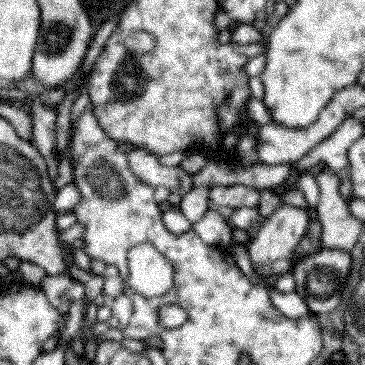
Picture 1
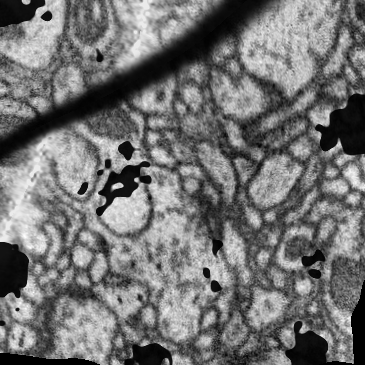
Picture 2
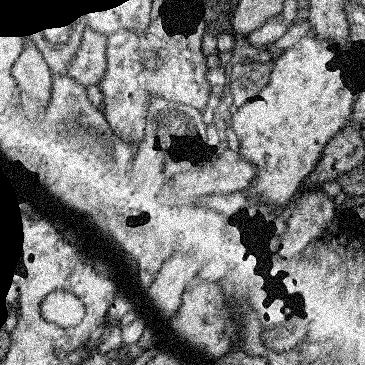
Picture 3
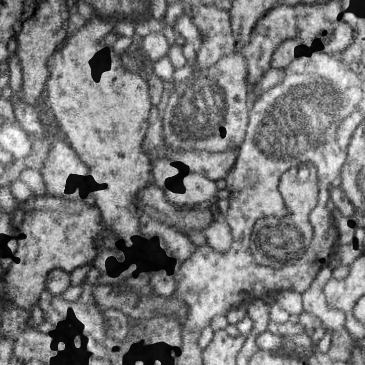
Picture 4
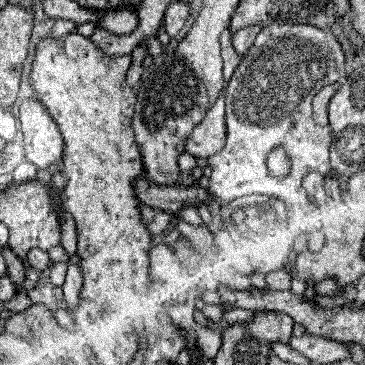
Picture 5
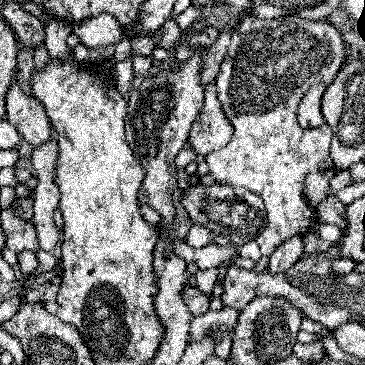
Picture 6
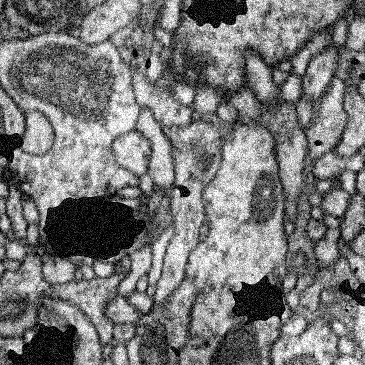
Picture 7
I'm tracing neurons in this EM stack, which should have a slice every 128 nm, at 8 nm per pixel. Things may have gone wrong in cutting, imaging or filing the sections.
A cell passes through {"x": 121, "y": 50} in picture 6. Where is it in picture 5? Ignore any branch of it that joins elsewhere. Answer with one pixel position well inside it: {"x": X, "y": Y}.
{"x": 87, "y": 93}

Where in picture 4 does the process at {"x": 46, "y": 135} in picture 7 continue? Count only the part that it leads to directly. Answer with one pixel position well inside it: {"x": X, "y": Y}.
{"x": 347, "y": 127}

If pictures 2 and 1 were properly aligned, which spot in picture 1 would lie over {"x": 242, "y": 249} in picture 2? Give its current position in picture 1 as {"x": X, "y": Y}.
{"x": 257, "y": 295}

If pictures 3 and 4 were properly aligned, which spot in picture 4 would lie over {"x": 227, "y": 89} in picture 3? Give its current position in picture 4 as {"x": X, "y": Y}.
{"x": 148, "y": 59}

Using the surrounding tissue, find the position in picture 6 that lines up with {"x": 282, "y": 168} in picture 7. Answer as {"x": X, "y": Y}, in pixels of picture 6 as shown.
{"x": 70, "y": 144}

